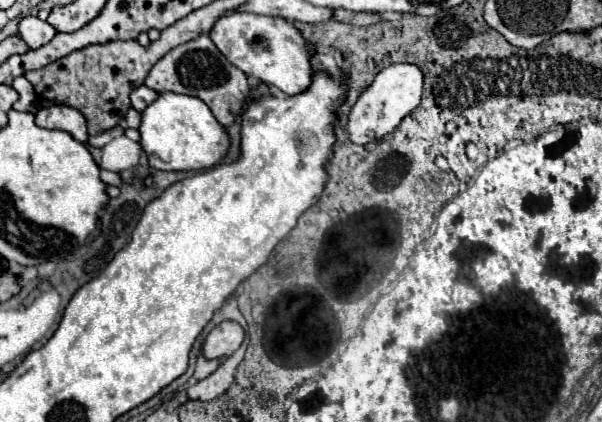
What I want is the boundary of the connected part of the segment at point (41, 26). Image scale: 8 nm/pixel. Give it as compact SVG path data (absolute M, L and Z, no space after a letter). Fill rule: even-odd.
M24 17L20 21L20 37L26 41L30 49L38 49L46 45L56 35L56 29L38 17Z

